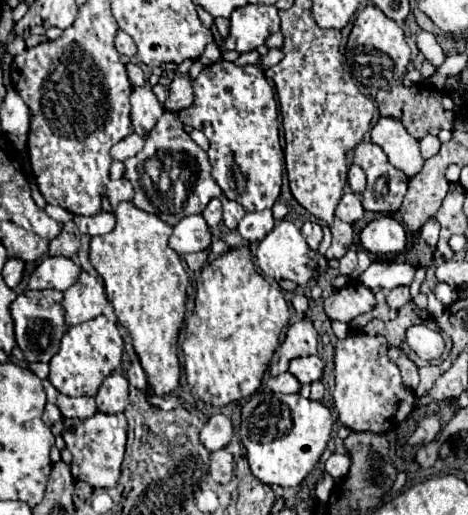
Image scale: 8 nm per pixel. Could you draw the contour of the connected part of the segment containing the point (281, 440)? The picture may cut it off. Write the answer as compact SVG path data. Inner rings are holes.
M258 391L242 405L242 425L240 425L240 439L246 447L246 459L254 477L258 477L266 485L280 485L280 487L296 487L300 481L314 469L318 459L322 457L324 449L328 447L330 433L332 433L332 413L318 401L310 401L296 395L282 395L272 391Z

